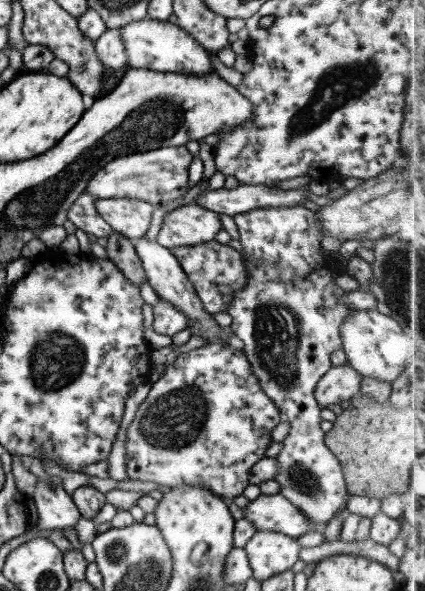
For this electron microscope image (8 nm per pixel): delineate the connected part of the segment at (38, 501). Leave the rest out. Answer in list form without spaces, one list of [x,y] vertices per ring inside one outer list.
[[[37,478],[33,495],[30,497],[38,514],[36,526],[39,530],[50,530],[47,538],[63,553],[72,547],[59,529],[74,527],[80,514],[69,494],[63,489],[49,489],[47,485],[47,480],[39,481]]]

